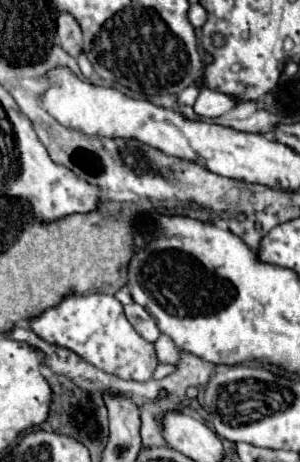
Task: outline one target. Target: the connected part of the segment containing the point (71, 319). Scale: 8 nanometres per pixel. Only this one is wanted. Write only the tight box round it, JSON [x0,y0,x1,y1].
[29,292,157,380]

